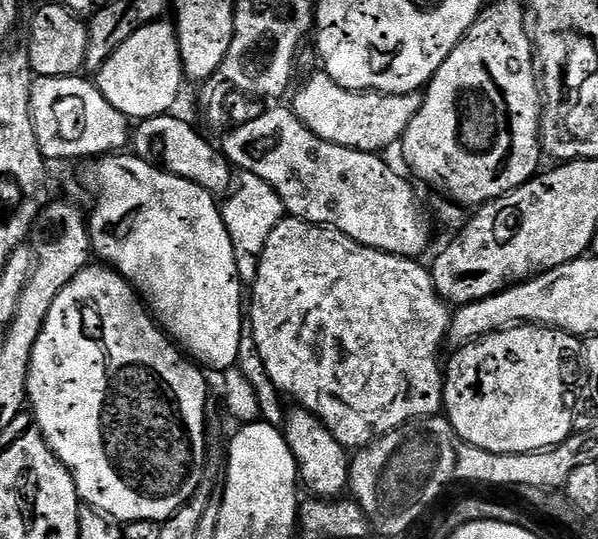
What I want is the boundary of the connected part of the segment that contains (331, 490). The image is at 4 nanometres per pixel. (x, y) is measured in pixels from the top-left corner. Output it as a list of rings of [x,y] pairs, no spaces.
[[[296,407],[296,412],[287,416],[287,425],[281,431],[299,468],[302,487],[307,487],[312,497],[320,500],[338,500],[348,491],[351,479],[351,460],[348,449],[337,442],[334,434],[327,429],[317,416],[306,408]]]

